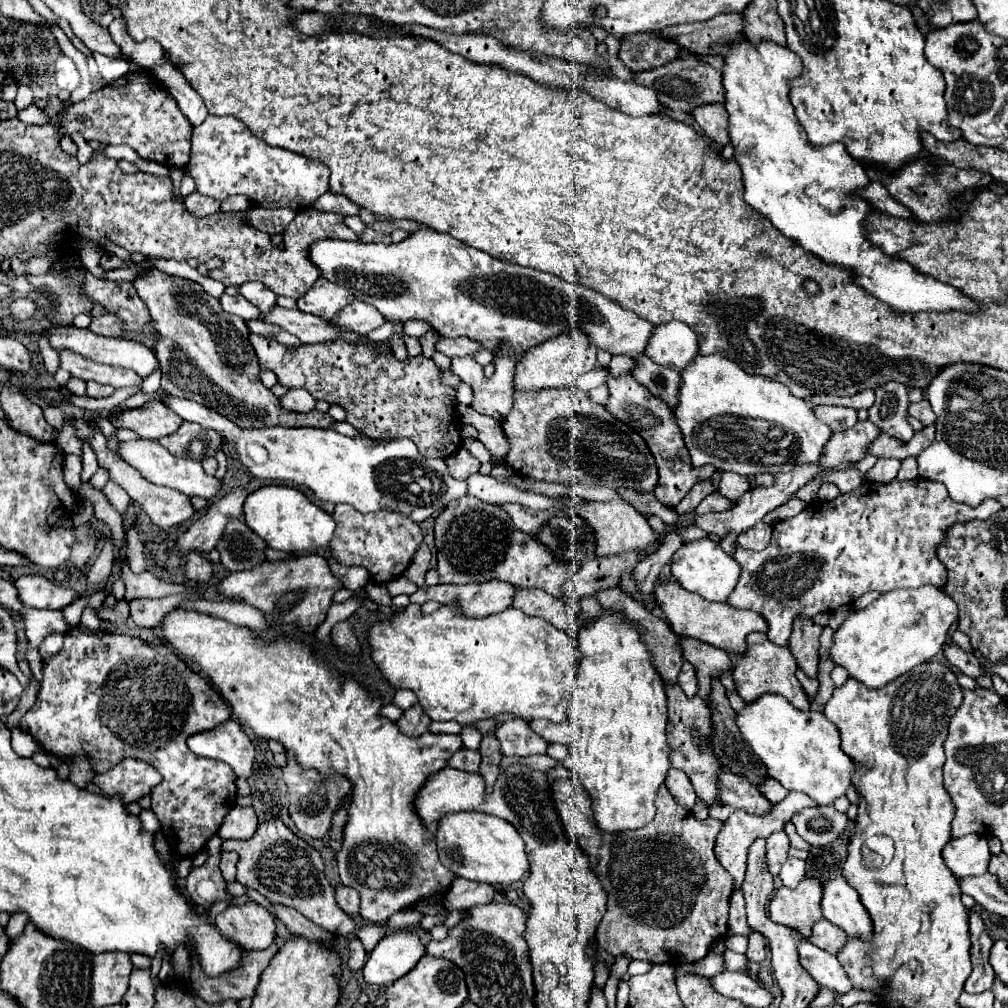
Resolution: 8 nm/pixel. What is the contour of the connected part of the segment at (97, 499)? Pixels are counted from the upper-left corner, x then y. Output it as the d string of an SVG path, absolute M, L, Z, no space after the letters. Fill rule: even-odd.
M86 482L86 484L80 486L80 494L84 496L84 500L90 500L90 502L92 502L96 518L102 520L102 522L106 522L106 524L112 528L112 538L114 538L116 554L118 554L122 536L124 536L124 530L122 530L122 516L120 516L120 512L110 504L110 500L106 498L106 494L104 494L102 490L96 490L90 482Z

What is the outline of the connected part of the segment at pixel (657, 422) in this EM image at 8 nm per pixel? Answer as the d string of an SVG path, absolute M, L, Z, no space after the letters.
M622 376L622 378L608 378L608 386L610 386L610 398L608 398L608 410L612 412L614 418L622 420L624 424L632 426L648 444L650 452L654 456L660 456L664 466L658 468L660 480L658 486L654 490L656 498L666 504L666 506L676 506L686 492L690 492L690 488L696 482L704 482L710 480L710 476L716 472L716 468L712 466L700 466L694 468L688 456L688 448L684 448L684 436L680 436L680 426L676 424L676 416L672 416L672 408L668 408L666 402L658 400L656 396L652 396L642 384L638 384L632 376Z

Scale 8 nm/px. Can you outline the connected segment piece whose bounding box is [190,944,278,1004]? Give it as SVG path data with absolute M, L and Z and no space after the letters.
M272 944L268 950L246 952L242 964L236 970L216 978L208 978L200 968L198 958L191 954L190 988L196 996L200 996L208 1004L252 998L262 970L270 964L276 952L278 952L276 944Z

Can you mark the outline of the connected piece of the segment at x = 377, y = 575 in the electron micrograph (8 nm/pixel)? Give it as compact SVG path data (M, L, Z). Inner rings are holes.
M336 504L334 512L336 532L330 548L338 562L346 566L364 566L370 572L372 582L386 584L404 574L408 562L412 560L416 548L422 542L422 532L416 522L402 516L400 512L370 512L360 514L348 504Z

